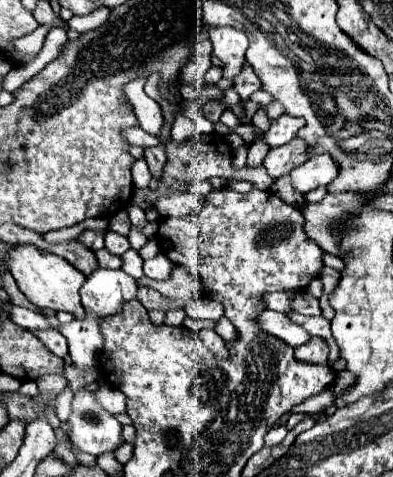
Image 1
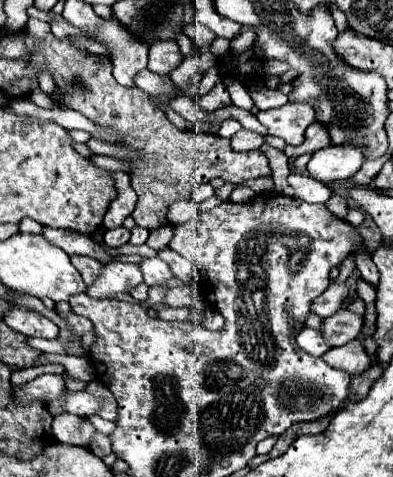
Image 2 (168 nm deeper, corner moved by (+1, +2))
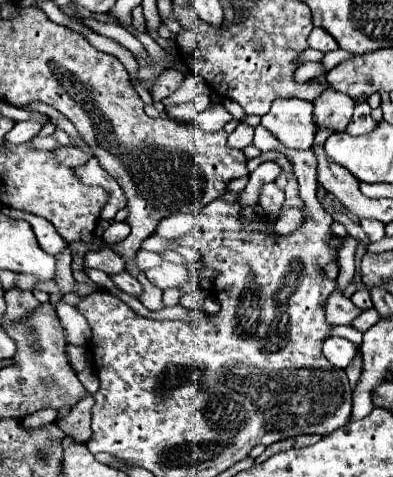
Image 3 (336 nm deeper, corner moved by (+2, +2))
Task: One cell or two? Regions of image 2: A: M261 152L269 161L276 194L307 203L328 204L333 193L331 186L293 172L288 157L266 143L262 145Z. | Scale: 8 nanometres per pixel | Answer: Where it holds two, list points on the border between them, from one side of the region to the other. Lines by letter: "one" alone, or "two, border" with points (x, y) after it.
A: two, border (292, 171), (285, 179), (295, 197)

